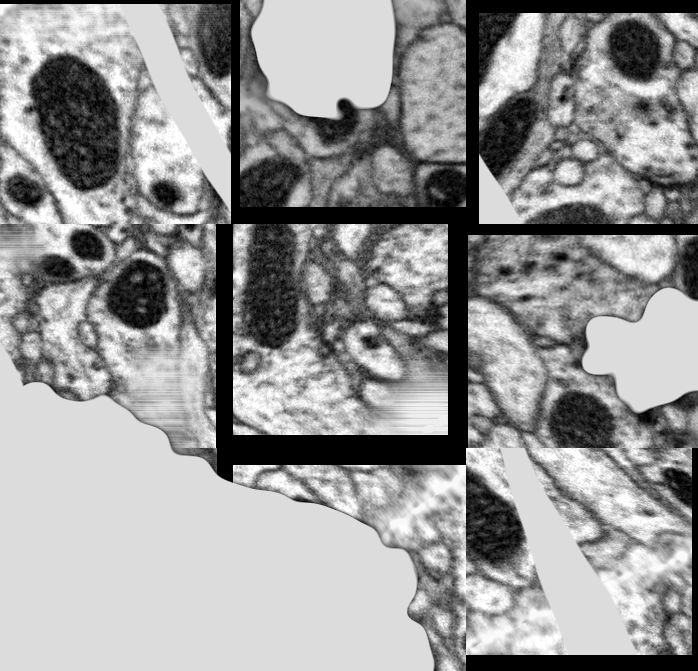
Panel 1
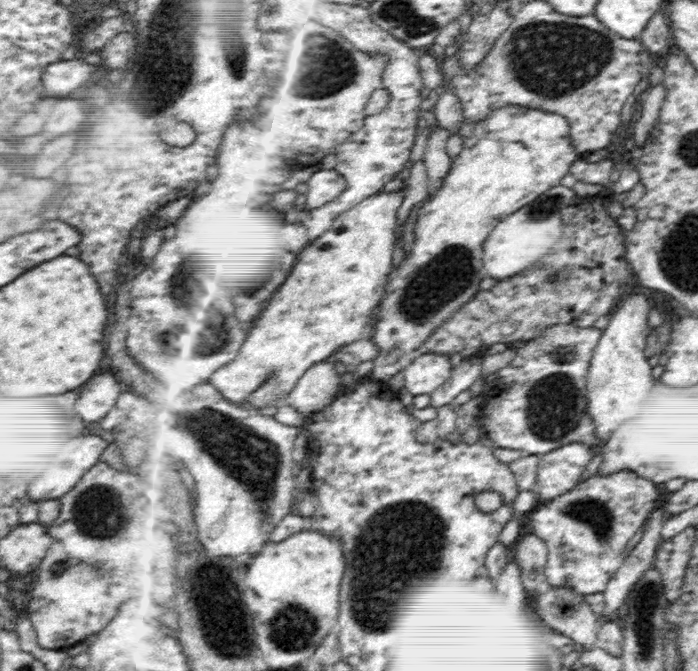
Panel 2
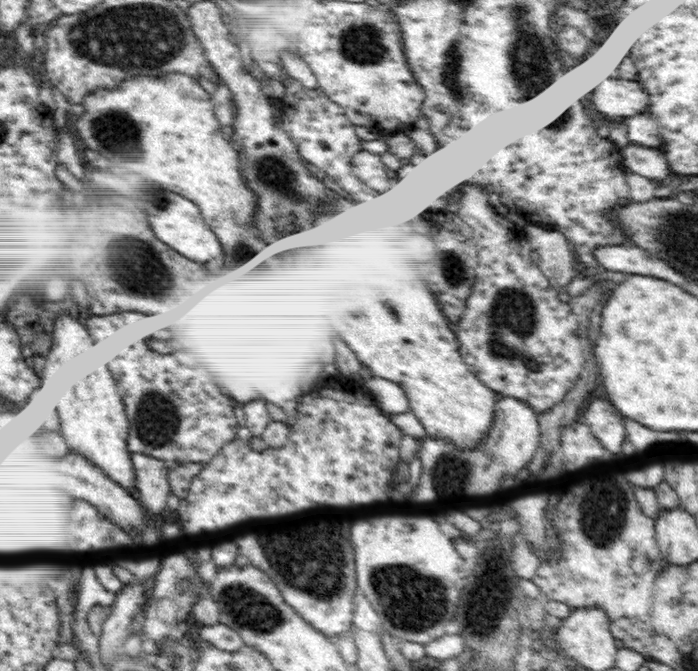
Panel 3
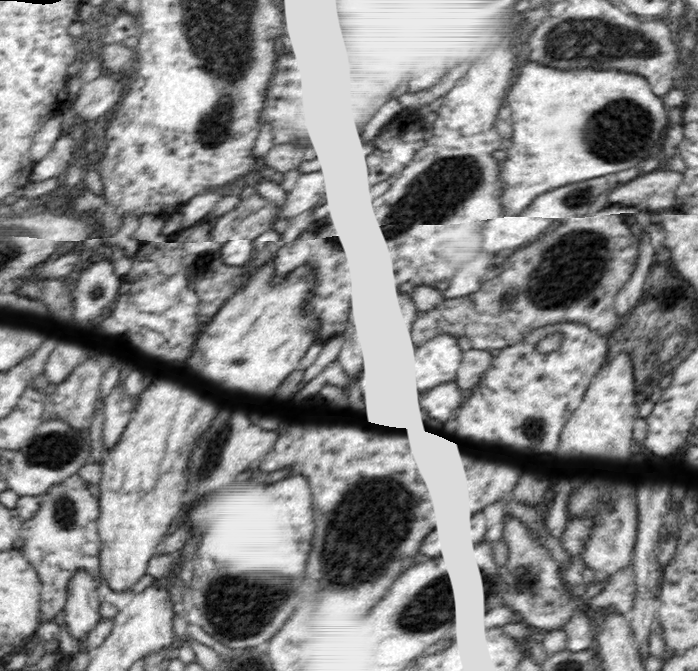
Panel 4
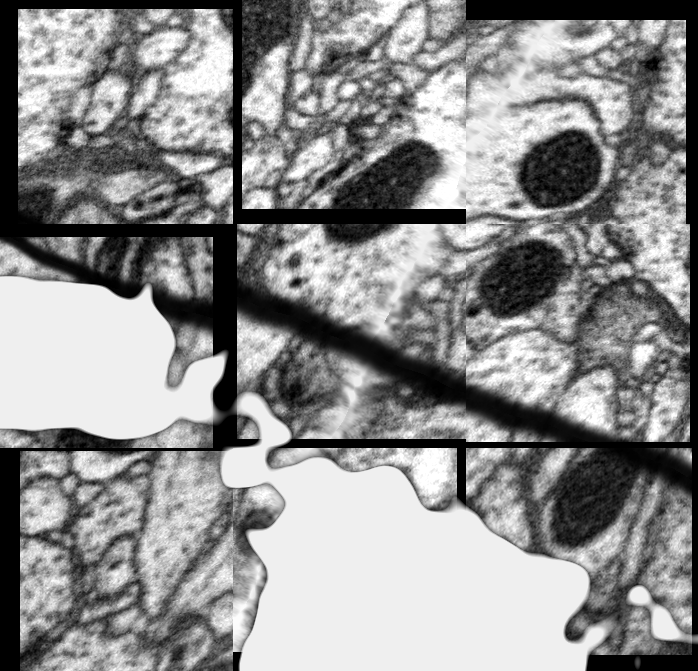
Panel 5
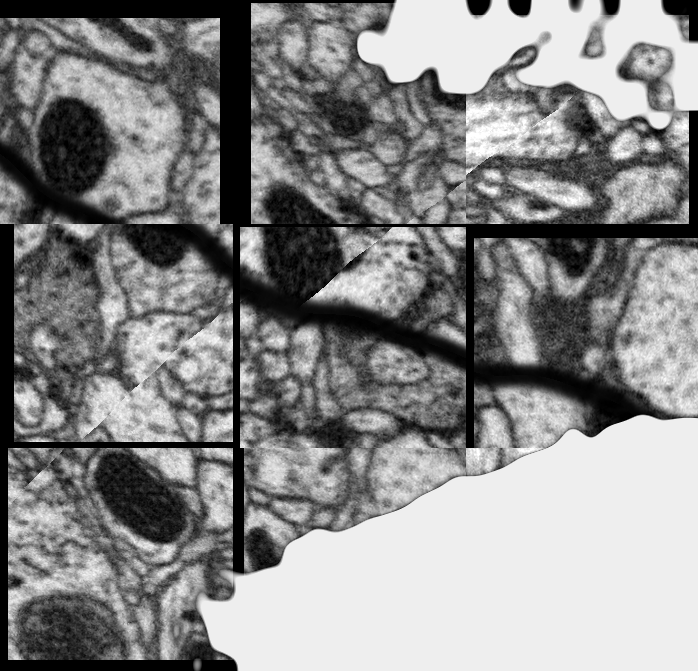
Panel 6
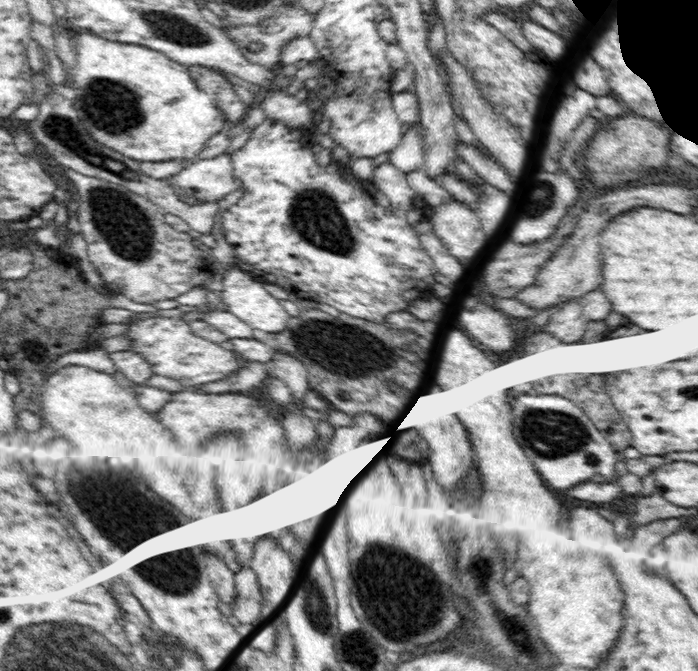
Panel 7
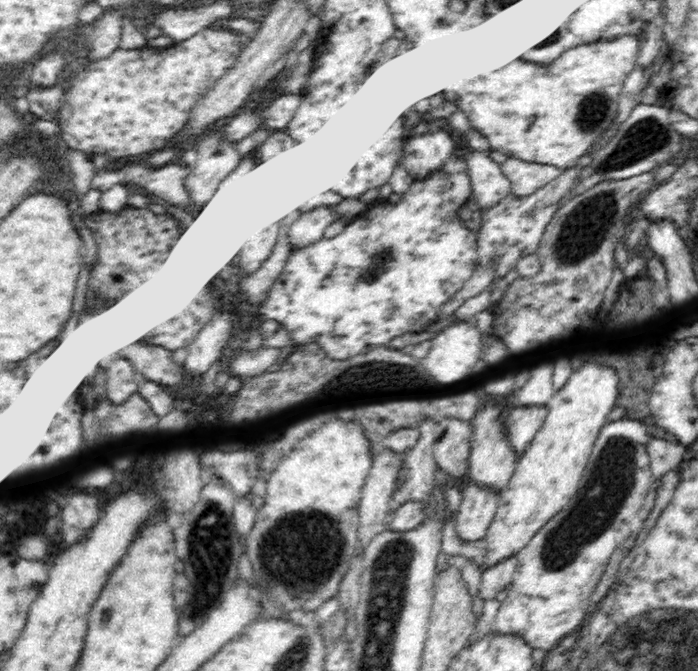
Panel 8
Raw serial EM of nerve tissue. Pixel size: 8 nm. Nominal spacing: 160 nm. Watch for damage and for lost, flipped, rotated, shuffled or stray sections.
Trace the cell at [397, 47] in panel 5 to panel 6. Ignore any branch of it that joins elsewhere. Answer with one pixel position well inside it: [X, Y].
[293, 38]

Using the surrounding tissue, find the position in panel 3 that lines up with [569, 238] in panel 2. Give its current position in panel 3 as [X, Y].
[121, 227]

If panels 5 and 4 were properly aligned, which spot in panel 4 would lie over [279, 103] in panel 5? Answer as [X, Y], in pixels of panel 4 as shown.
[257, 148]

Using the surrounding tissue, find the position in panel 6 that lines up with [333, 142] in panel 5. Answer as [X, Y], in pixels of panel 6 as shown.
[356, 189]

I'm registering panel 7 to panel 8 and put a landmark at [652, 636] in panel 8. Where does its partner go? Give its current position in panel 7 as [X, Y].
[85, 645]

